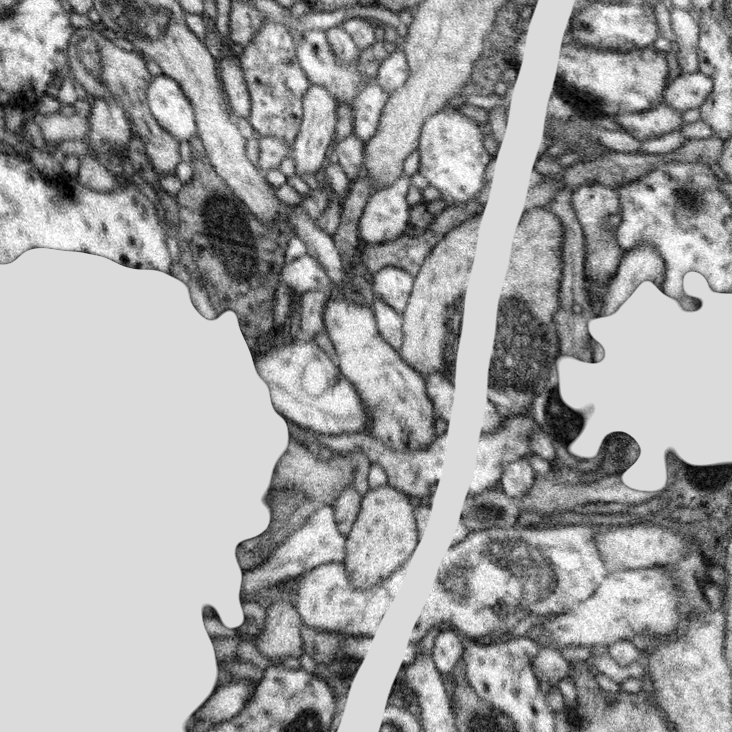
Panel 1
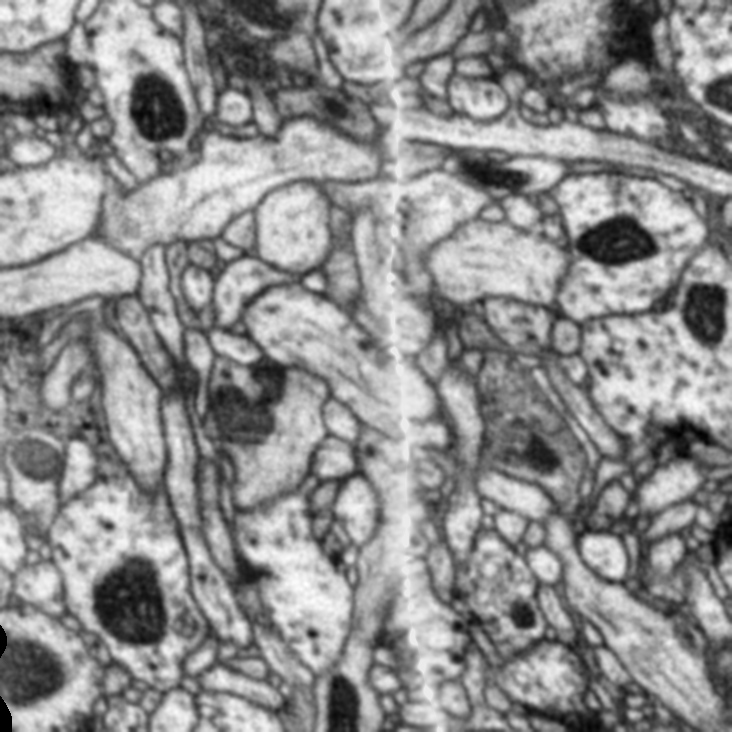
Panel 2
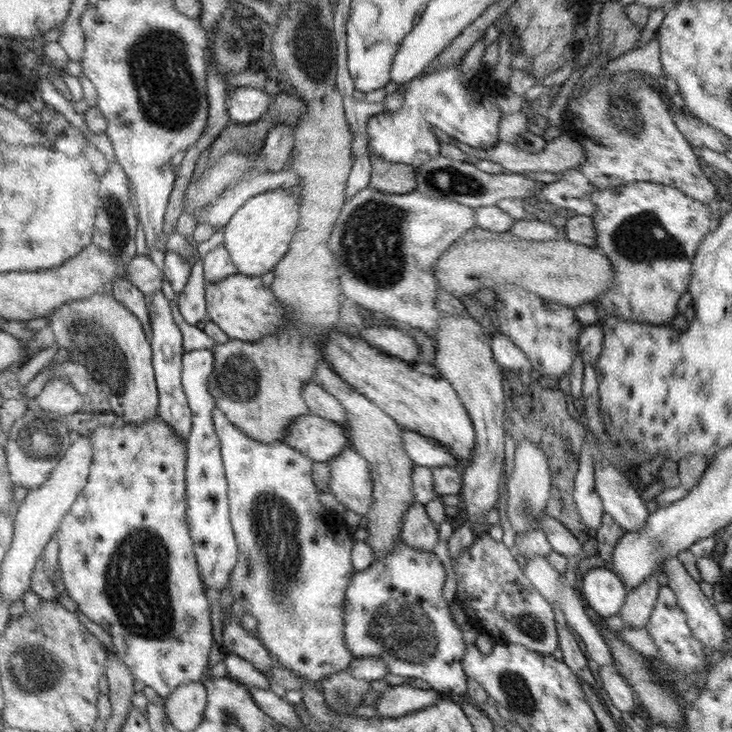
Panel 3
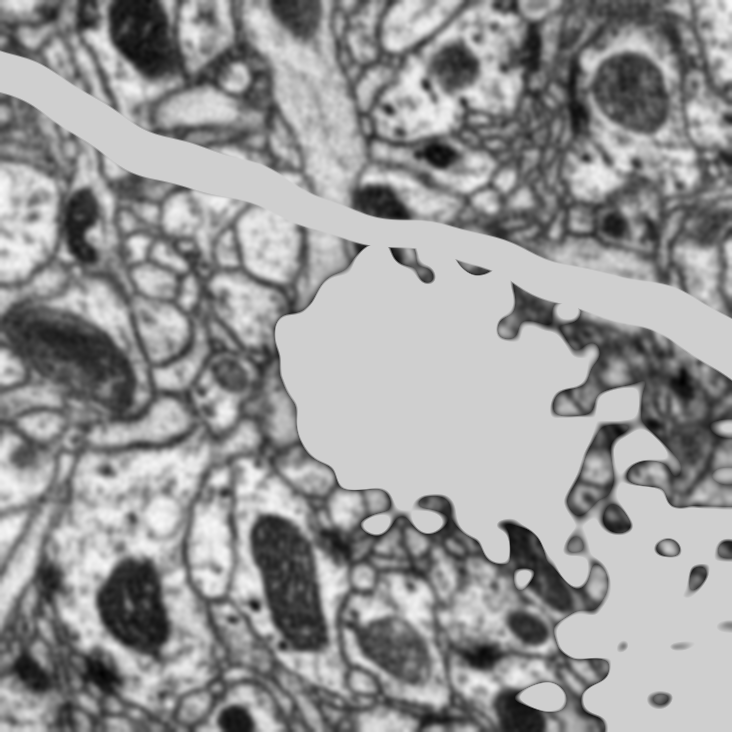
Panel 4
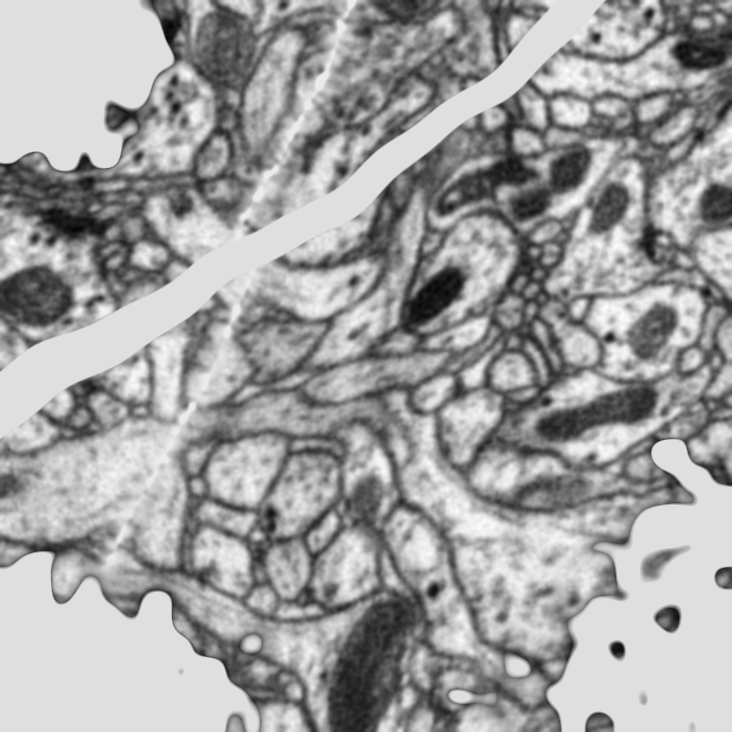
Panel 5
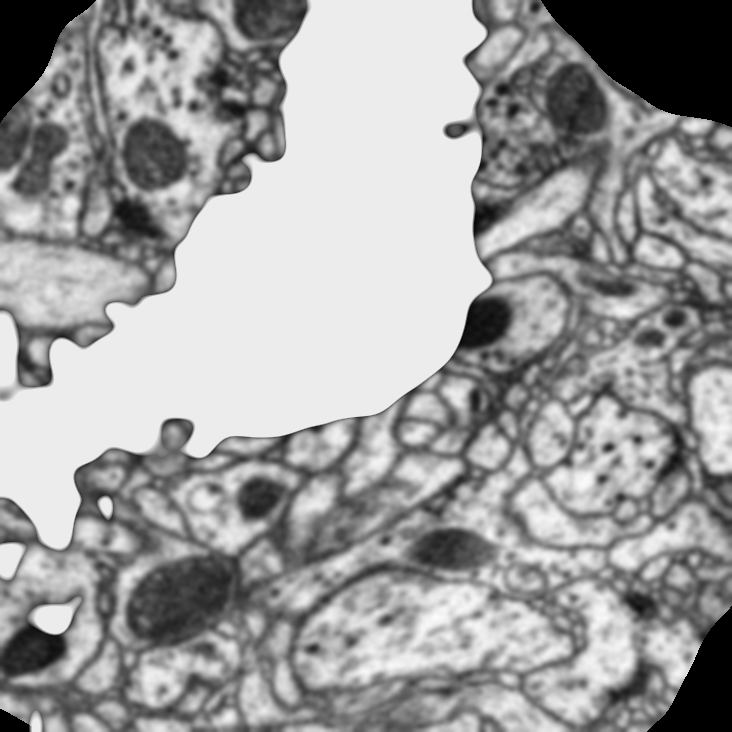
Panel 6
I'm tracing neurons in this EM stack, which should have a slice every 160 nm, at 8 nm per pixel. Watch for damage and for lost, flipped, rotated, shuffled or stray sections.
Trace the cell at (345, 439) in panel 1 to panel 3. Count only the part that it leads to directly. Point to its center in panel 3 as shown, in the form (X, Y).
(216, 266)

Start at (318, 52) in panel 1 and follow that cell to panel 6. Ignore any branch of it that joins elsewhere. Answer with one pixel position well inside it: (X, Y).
(614, 453)

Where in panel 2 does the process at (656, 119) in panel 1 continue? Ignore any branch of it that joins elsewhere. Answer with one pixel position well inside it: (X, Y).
(218, 677)

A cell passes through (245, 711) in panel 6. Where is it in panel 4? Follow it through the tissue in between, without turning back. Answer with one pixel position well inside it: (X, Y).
(42, 426)

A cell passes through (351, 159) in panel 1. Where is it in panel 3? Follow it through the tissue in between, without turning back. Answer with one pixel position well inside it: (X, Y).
(419, 531)

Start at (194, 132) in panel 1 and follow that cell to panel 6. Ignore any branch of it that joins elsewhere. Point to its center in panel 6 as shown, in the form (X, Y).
(654, 252)

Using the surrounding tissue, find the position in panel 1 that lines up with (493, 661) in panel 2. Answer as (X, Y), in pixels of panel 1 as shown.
(294, 44)

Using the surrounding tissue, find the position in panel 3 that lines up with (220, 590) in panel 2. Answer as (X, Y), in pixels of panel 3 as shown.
(213, 578)

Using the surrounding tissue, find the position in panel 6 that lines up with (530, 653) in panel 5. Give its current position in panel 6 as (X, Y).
(316, 698)

